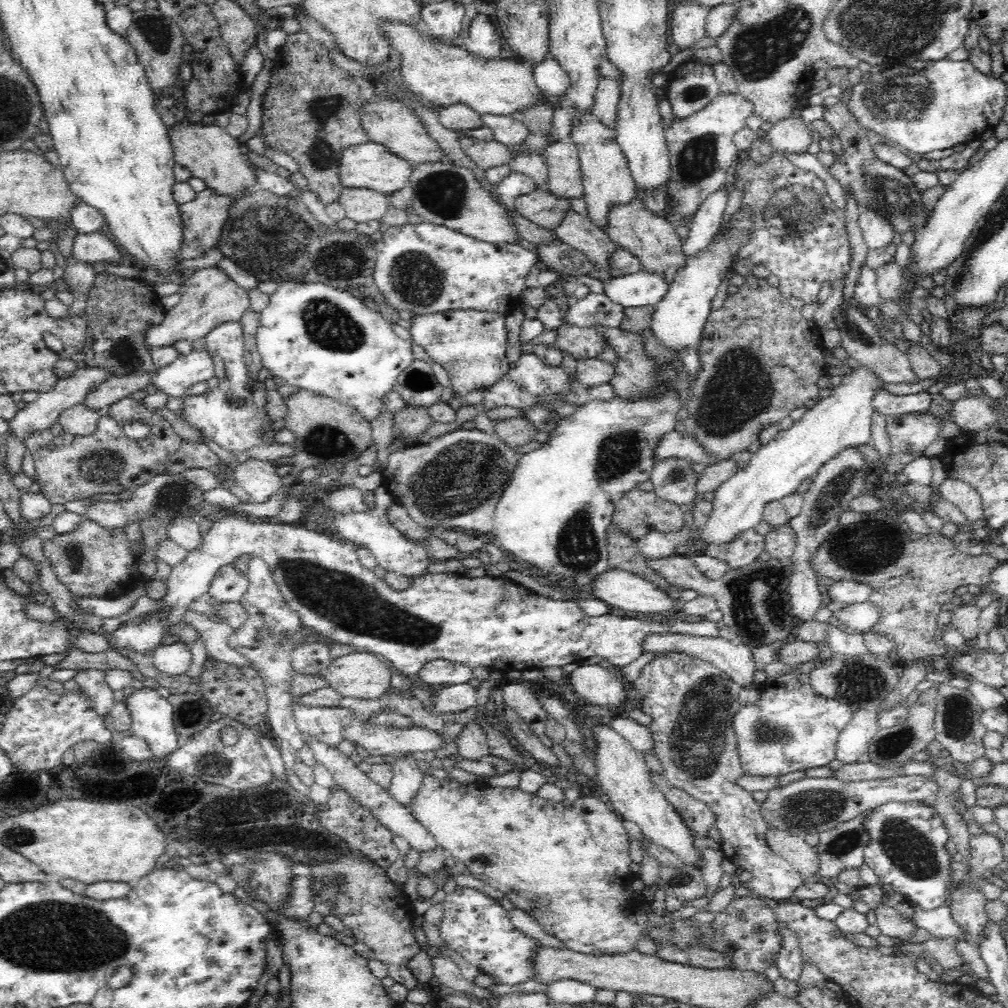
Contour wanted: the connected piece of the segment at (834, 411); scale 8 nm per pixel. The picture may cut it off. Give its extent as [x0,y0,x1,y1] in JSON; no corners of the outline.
[699,366,881,550]

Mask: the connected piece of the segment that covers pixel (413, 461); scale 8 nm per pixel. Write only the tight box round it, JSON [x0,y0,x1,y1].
[384,429,521,533]

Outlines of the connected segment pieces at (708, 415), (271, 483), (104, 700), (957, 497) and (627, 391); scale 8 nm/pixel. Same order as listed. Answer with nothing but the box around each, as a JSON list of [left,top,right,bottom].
[[685,258,830,459],[234,459,282,503],[73,667,114,720],[940,478,985,522],[593,325,657,397]]

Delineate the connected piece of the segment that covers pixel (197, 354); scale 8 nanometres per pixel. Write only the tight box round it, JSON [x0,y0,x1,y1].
[152,349,215,398]

